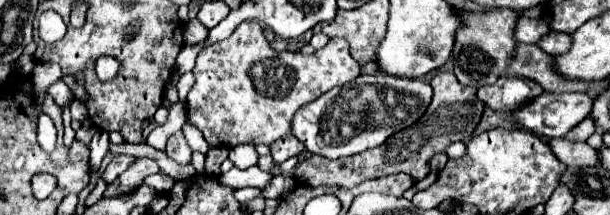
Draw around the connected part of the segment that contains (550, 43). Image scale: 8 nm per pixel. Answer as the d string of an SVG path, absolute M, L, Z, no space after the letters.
M551 32L551 34L547 34L547 36L543 36L539 40L539 46L545 52L551 52L551 54L559 56L559 54L571 50L571 36L569 34L561 34L561 32Z

